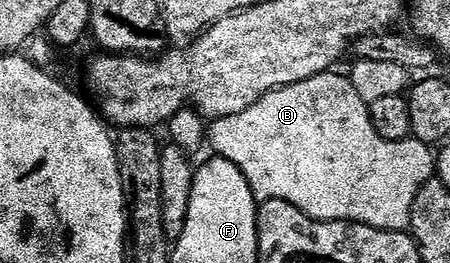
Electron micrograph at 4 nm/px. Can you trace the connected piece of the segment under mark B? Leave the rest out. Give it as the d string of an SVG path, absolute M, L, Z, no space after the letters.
M333 70L320 72L317 76L307 78L303 82L295 82L286 88L276 88L273 92L268 92L263 98L259 98L259 102L255 102L255 106L247 106L247 110L243 110L243 114L231 114L227 118L212 121L207 132L208 143L211 148L213 144L214 149L212 151L216 155L223 157L227 162L235 162L235 166L239 166L239 170L243 170L243 178L247 178L247 182L258 201L282 200L283 202L291 202L291 206L303 210L303 214L307 214L316 220L350 220L356 224L375 226L379 230L404 232L409 228L413 203L419 194L419 190L428 180L434 179L434 149L423 143L422 140L412 138L388 140L379 135L369 117L369 105L363 102L363 98L359 98L359 94L355 94L355 86L351 86L348 75L336 76L335 73L336 71Z

